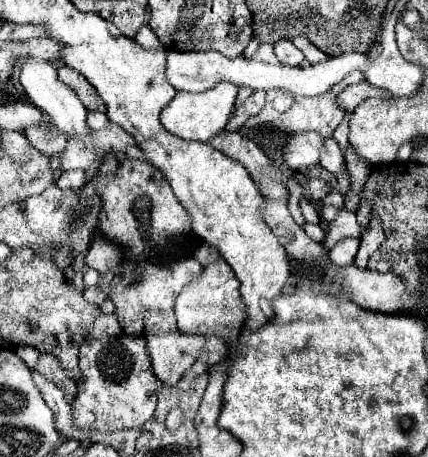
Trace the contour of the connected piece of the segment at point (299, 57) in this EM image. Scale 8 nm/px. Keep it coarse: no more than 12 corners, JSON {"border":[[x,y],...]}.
{"border":[[289,39],[273,45],[277,59],[297,67],[301,53]]}

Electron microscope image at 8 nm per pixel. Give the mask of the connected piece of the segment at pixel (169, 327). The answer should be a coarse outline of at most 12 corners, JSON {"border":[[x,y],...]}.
{"border":[[149,313],[145,339],[155,375],[177,385],[205,337],[179,333],[175,315]]}

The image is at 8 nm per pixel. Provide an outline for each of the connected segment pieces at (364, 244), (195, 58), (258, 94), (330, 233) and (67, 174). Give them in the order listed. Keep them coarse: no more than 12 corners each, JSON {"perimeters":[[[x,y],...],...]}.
{"perimeters":[[[369,221],[361,235],[355,265],[363,269],[385,239],[381,221]],[[167,51],[165,75],[177,91],[221,81],[257,89],[263,63],[219,51]],[[253,91],[235,111],[227,131],[237,131],[265,103],[265,91]],[[345,207],[329,223],[325,247],[341,237],[359,237],[361,227]],[[63,171],[57,185],[79,189],[85,185],[85,171]]]}

